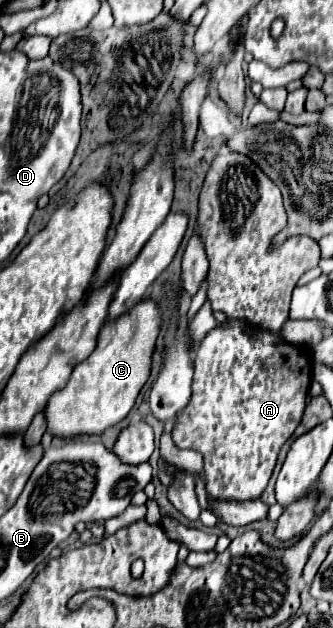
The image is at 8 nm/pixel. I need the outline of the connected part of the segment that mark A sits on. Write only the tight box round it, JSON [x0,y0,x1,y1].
[173,320,311,502]

